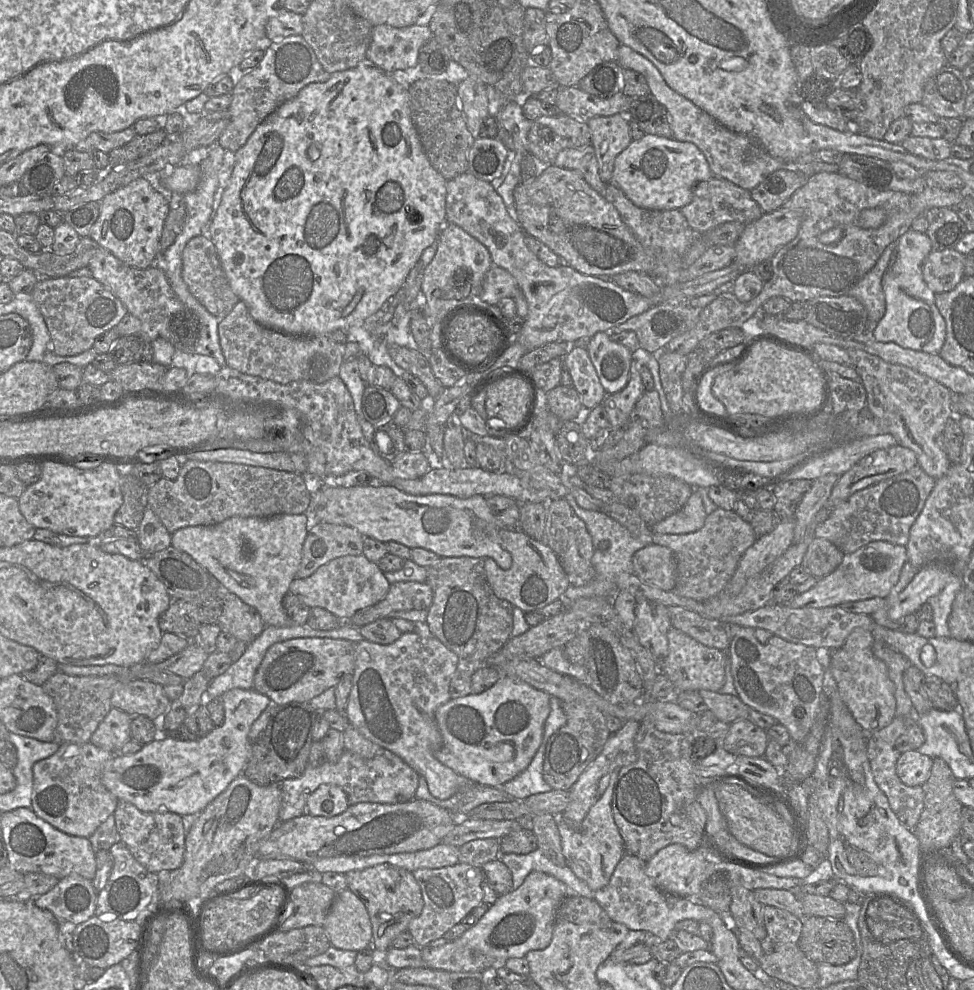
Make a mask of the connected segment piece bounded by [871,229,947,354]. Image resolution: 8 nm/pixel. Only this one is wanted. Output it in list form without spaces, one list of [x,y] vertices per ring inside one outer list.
[[[909,229],[897,240],[893,262],[882,277],[886,312],[871,332],[879,342],[893,342],[903,348],[939,354],[947,336],[945,319],[936,306],[934,293],[923,279],[922,265],[932,251],[926,233]]]

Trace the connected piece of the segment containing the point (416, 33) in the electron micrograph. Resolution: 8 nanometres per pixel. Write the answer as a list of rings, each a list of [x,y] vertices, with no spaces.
[[[424,19],[401,28],[386,24],[374,26],[366,59],[387,73],[412,68],[418,64],[420,48],[432,37]]]

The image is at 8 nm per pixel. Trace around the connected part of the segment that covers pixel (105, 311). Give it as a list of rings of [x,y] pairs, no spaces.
[[[94,277],[40,278],[32,291],[32,296],[50,332],[54,352],[60,356],[73,356],[93,348],[96,338],[114,328],[128,313],[125,305]]]

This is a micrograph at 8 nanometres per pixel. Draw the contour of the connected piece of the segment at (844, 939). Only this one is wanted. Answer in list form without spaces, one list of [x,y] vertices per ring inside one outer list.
[[[807,916],[798,947],[814,963],[843,965],[854,959],[854,936],[844,920]]]

